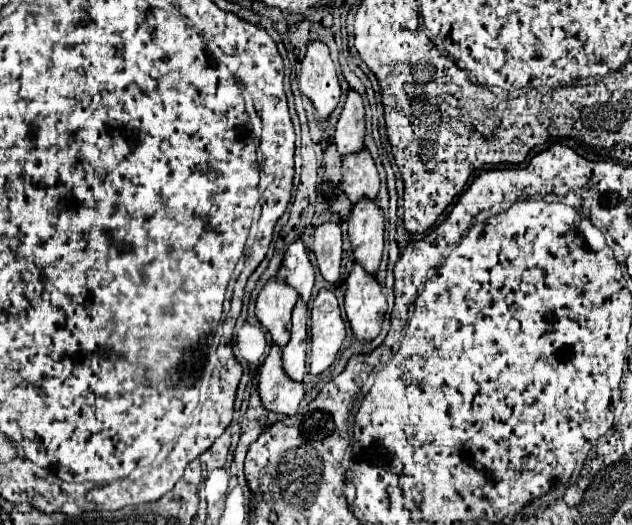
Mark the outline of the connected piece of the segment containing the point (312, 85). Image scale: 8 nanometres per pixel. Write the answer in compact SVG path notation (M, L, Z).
M313 41L305 53L299 73L299 89L307 95L319 115L327 119L341 99L335 63L323 41Z

